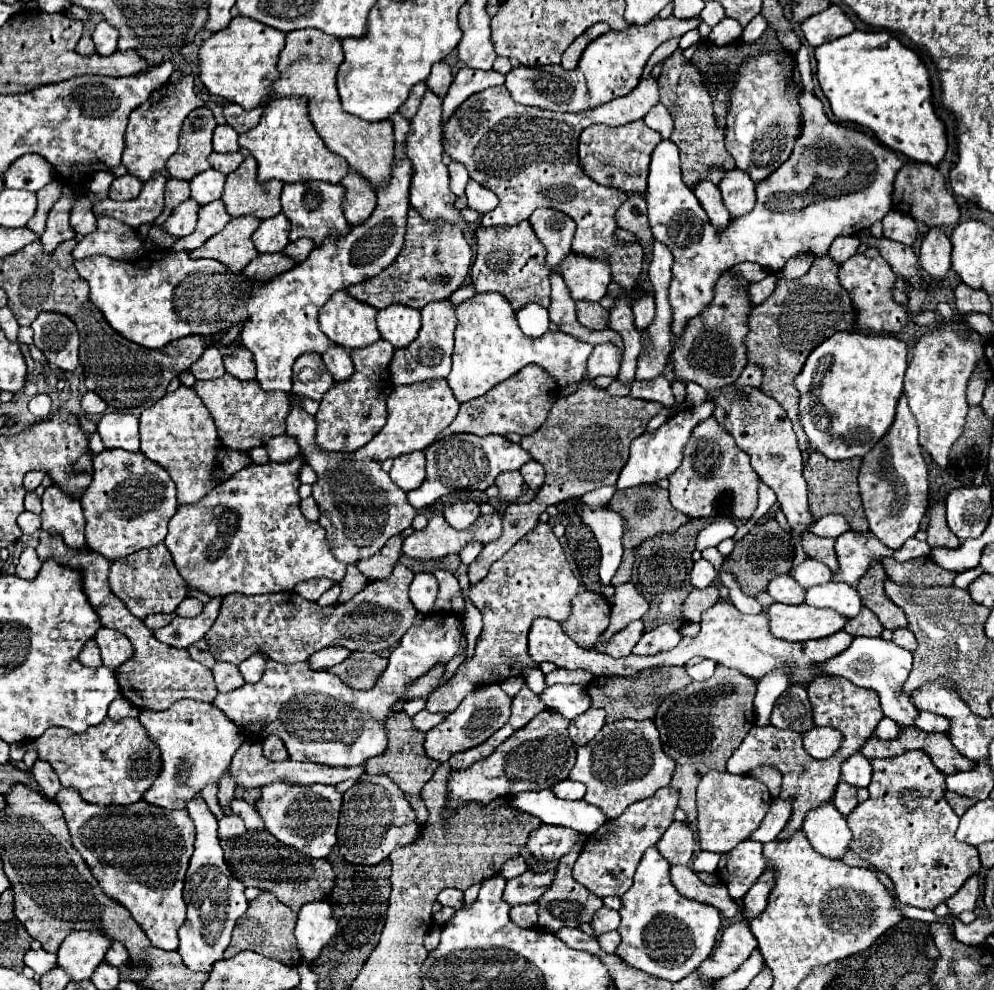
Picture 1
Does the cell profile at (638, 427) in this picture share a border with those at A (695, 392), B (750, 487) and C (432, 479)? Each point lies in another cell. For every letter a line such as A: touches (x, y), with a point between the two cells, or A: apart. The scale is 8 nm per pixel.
A: apart
B: apart
C: touches (526, 450)

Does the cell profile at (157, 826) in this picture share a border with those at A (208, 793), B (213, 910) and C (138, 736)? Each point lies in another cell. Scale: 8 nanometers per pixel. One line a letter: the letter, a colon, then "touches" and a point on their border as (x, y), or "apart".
A: apart
B: touches (184, 877)
C: touches (95, 803)

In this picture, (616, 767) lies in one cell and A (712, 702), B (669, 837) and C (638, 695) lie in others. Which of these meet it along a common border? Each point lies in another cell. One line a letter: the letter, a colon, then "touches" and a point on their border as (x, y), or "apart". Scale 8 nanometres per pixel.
A: touches (664, 750)
B: apart
C: touches (630, 719)

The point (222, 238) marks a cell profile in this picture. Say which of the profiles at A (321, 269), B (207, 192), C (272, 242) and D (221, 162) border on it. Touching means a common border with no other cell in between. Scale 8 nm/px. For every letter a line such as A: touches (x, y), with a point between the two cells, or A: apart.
A: touches (214, 259)
B: apart
C: touches (252, 240)
D: apart

